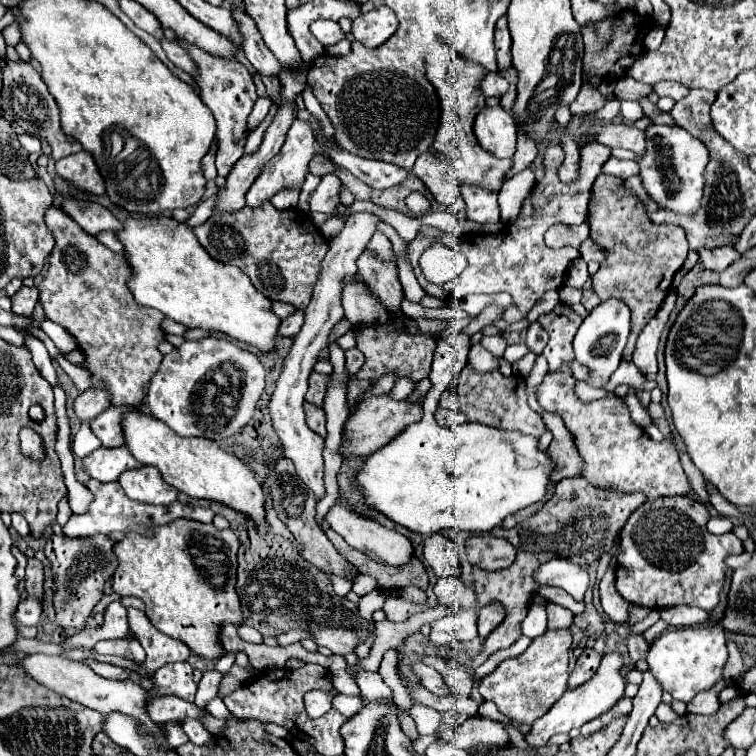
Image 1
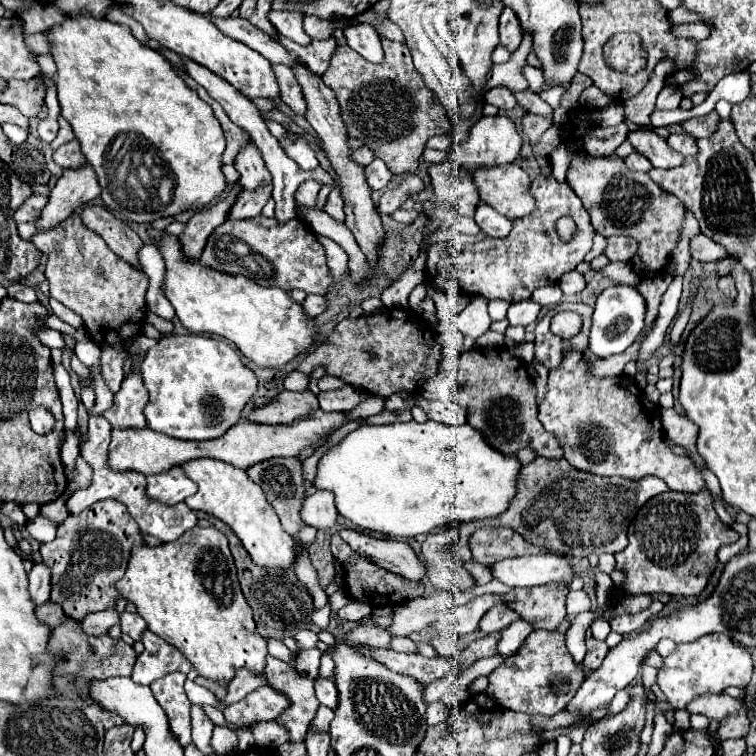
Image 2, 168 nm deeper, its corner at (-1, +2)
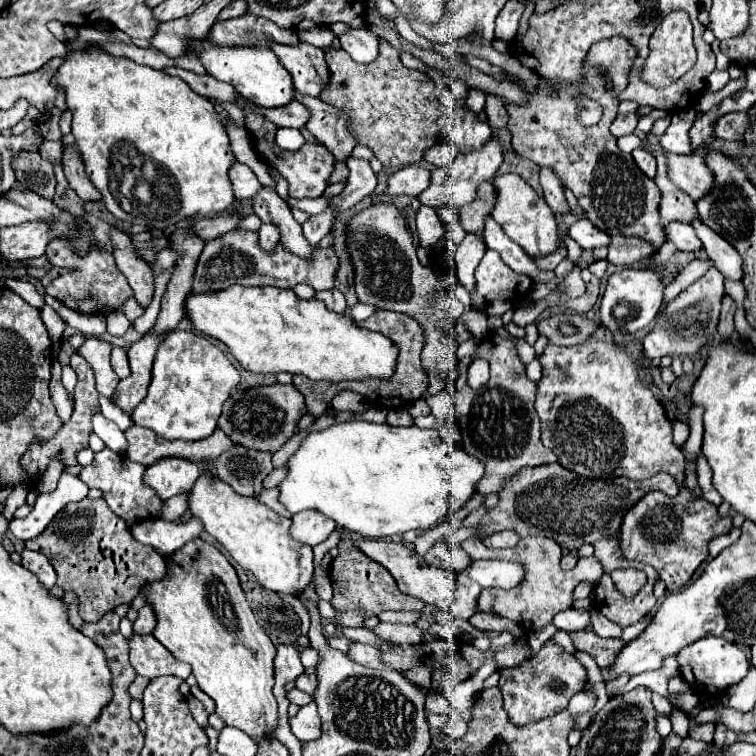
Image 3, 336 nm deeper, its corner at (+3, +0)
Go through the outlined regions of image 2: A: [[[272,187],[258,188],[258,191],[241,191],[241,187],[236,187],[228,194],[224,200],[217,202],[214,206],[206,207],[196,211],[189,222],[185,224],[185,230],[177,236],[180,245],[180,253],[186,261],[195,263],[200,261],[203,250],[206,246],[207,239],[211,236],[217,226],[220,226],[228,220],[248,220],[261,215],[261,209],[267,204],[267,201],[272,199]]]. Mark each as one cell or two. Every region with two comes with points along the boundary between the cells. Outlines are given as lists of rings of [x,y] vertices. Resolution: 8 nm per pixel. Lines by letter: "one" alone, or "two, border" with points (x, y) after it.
A: two, border (242, 191), (227, 209), (228, 218)

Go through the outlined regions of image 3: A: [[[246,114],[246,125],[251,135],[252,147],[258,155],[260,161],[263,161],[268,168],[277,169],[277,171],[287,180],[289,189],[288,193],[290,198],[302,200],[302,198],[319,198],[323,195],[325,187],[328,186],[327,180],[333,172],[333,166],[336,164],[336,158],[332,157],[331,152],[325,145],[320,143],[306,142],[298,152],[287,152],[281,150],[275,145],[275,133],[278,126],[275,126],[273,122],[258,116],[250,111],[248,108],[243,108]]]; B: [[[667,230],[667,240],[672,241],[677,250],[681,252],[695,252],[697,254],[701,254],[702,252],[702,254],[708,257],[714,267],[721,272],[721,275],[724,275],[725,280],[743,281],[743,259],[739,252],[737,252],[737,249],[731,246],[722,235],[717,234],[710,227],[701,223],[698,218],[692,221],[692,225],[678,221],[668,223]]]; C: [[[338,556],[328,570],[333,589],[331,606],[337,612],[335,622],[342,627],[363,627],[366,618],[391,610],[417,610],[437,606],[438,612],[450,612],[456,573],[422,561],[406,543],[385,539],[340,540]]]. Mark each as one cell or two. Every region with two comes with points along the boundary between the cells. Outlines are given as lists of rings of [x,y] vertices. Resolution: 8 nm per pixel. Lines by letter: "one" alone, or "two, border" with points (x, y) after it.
A: one
B: two, border (692, 225), (691, 227), (695, 235), (702, 243), (702, 251)
C: two, border (354, 542), (362, 553), (390, 574), (404, 593), (418, 597), (427, 606)

